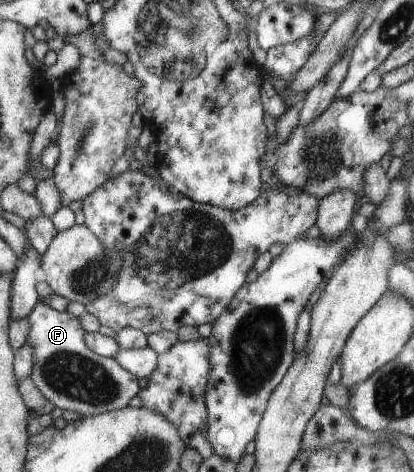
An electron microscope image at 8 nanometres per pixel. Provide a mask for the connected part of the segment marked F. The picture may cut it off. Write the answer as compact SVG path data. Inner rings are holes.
M38 300L26 318L29 329L24 343L30 345L33 360L29 377L42 396L56 408L93 417L120 410L140 391L136 375L122 368L114 357L100 356L85 344L85 330L77 316L65 310L55 311L44 300Z

